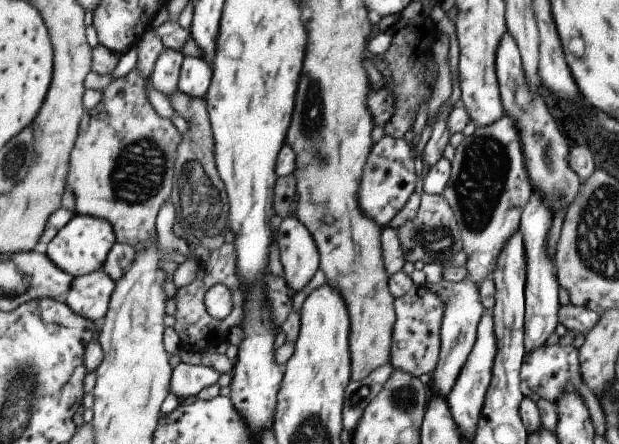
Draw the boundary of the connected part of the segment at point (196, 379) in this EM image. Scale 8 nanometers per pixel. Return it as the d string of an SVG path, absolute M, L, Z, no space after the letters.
M179 362L170 373L169 392L177 399L196 396L202 389L215 384L218 374L214 369Z

